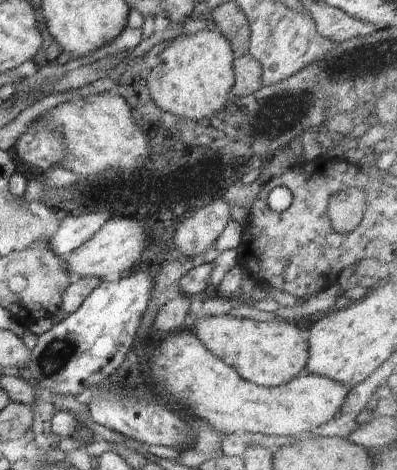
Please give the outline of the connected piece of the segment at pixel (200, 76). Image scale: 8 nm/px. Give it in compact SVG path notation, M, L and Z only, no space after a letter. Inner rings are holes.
M206 27L197 33L189 33L172 39L172 42L153 61L150 76L147 80L149 95L154 104L176 117L200 121L206 117L212 117L214 113L222 111L226 101L230 102L230 89L234 85L234 62L231 46L223 35L217 31L210 31Z

